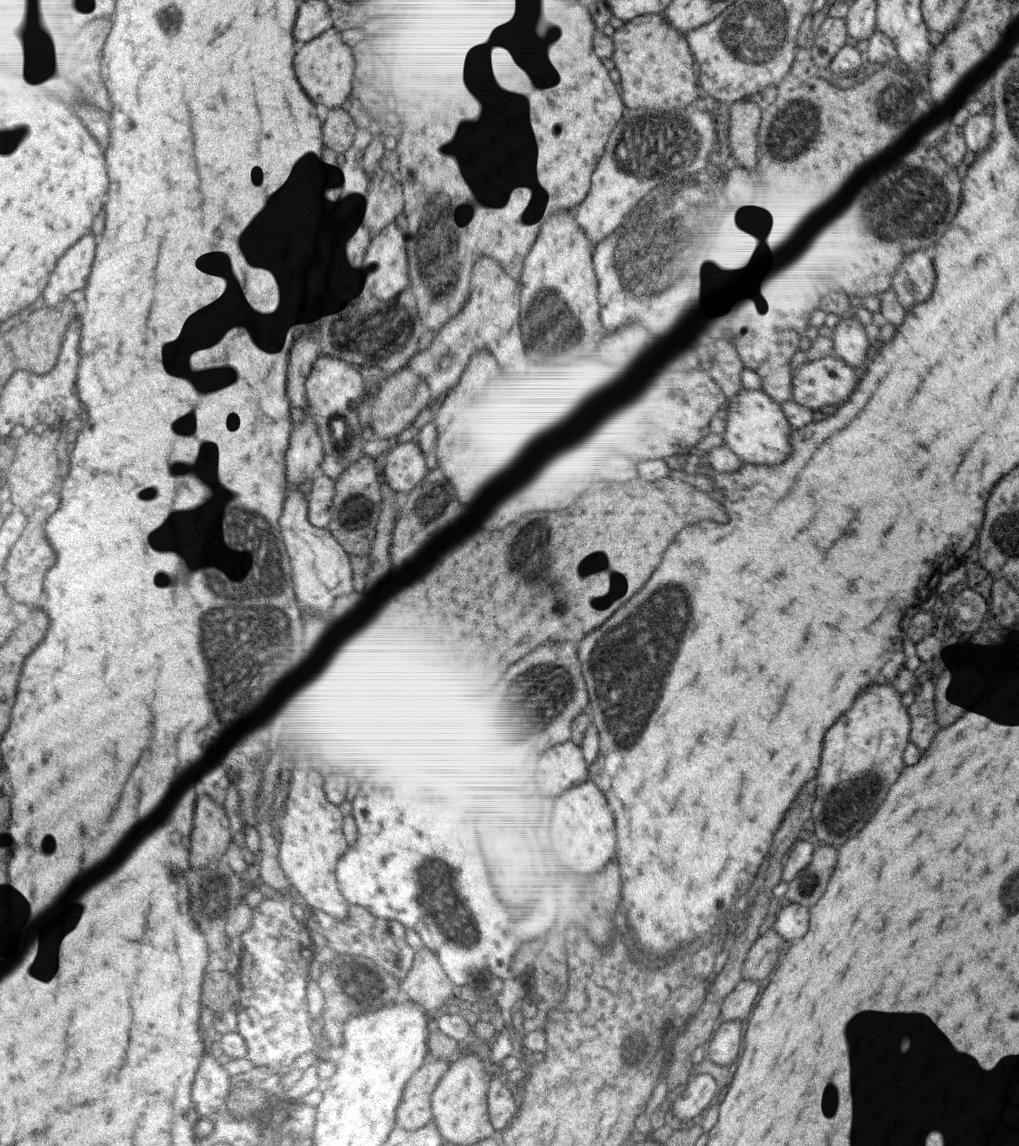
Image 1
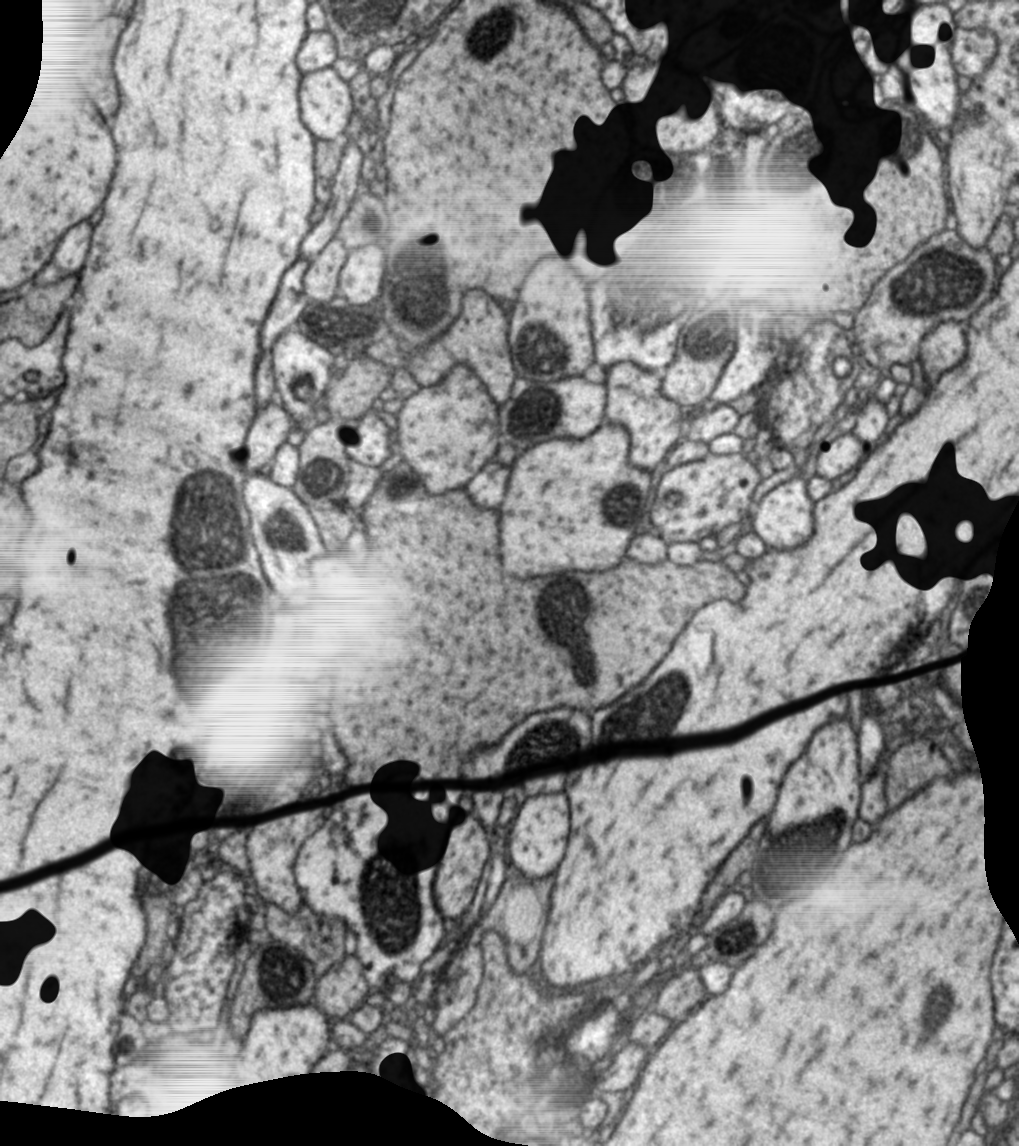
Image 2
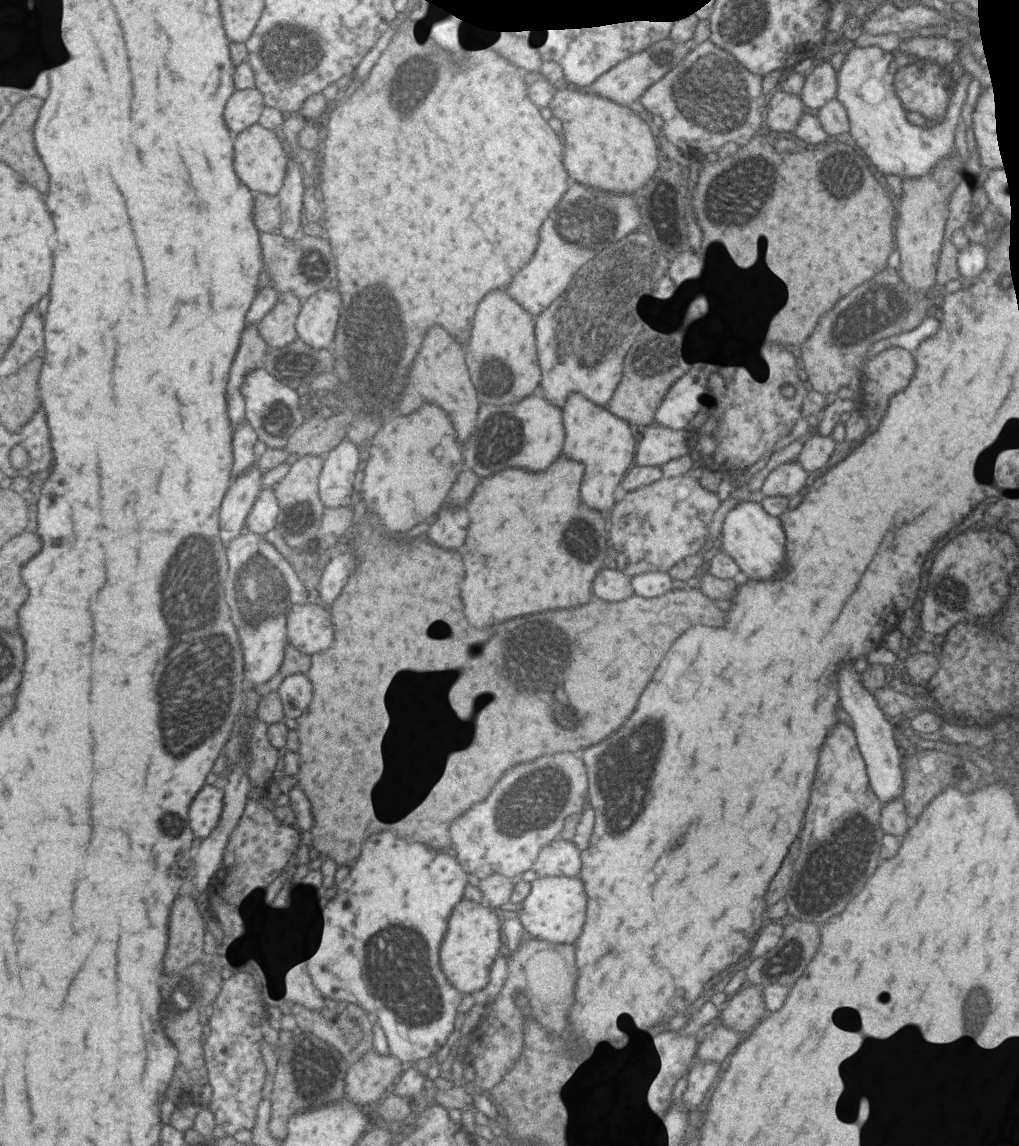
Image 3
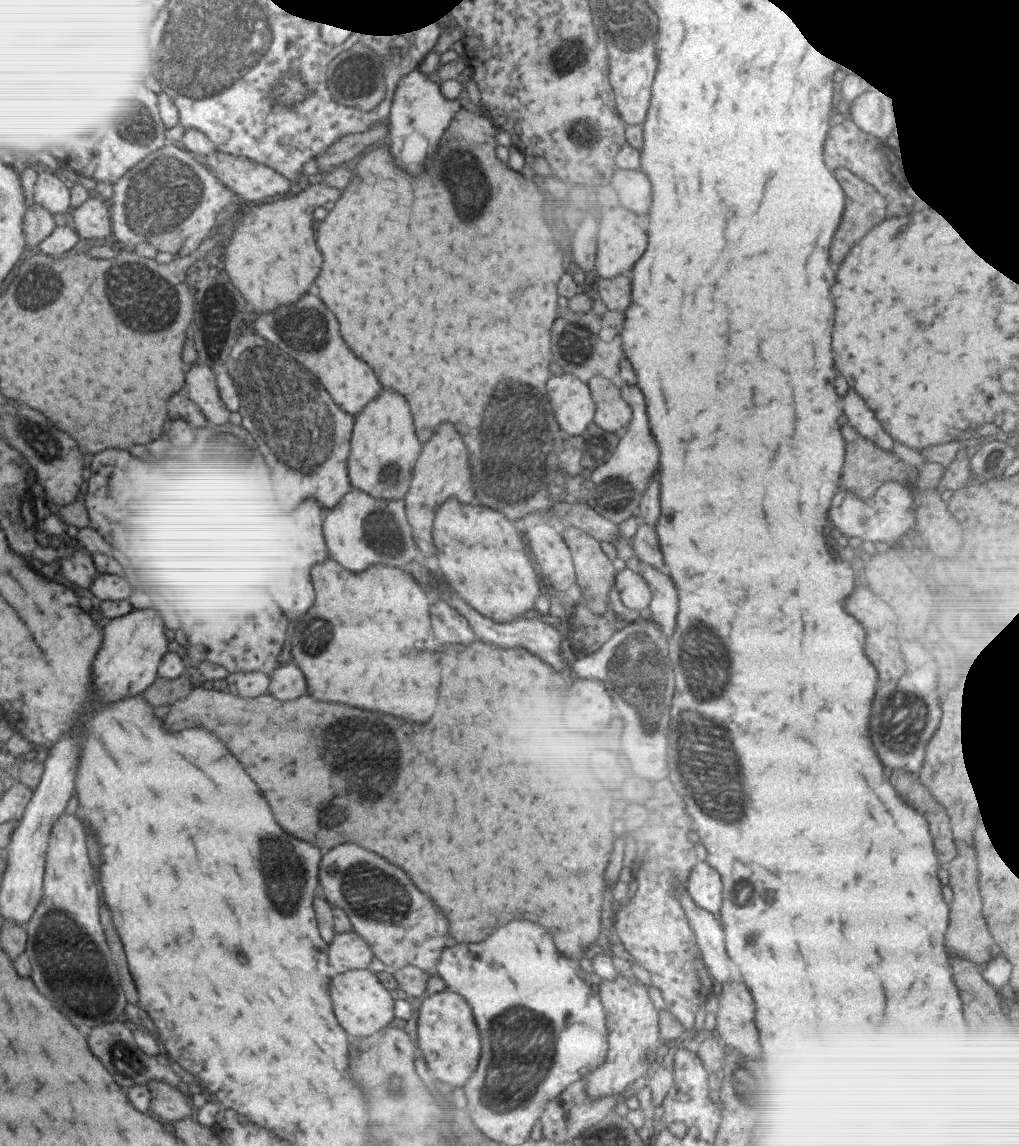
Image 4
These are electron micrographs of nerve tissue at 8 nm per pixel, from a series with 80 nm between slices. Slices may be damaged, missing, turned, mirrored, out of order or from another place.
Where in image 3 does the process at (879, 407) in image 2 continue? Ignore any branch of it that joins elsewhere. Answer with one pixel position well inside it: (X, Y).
(815, 452)

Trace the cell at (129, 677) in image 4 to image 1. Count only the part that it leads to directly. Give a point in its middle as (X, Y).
(757, 425)

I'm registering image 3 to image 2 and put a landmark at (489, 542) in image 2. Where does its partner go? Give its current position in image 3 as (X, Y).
(455, 580)

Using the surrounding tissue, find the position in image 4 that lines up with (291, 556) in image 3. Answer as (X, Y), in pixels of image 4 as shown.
(604, 635)

